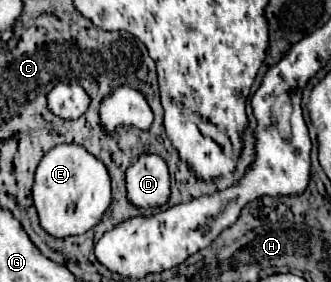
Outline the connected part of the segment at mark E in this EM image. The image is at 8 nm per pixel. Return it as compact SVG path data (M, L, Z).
M58 144L40 160L34 186L34 206L38 210L40 226L54 238L76 236L92 230L112 202L112 186L106 166L78 144Z

